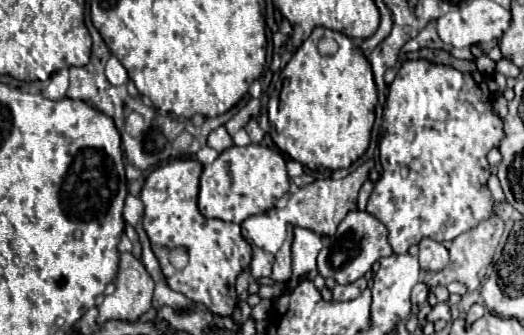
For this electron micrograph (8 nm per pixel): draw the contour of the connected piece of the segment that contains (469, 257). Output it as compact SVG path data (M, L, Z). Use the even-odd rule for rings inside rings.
M494 215L494 217L490 217L490 221L482 221L482 225L474 227L468 233L462 233L460 237L456 237L450 243L450 249L448 249L450 251L450 265L444 267L442 271L436 271L436 273L428 271L424 275L424 283L428 287L436 287L436 285L448 285L452 281L460 281L468 289L476 289L480 285L482 277L486 275L488 265L492 263L492 257L494 257L494 251L496 251L496 247L500 243L502 231L504 231L504 223L502 223L502 219L498 215Z

